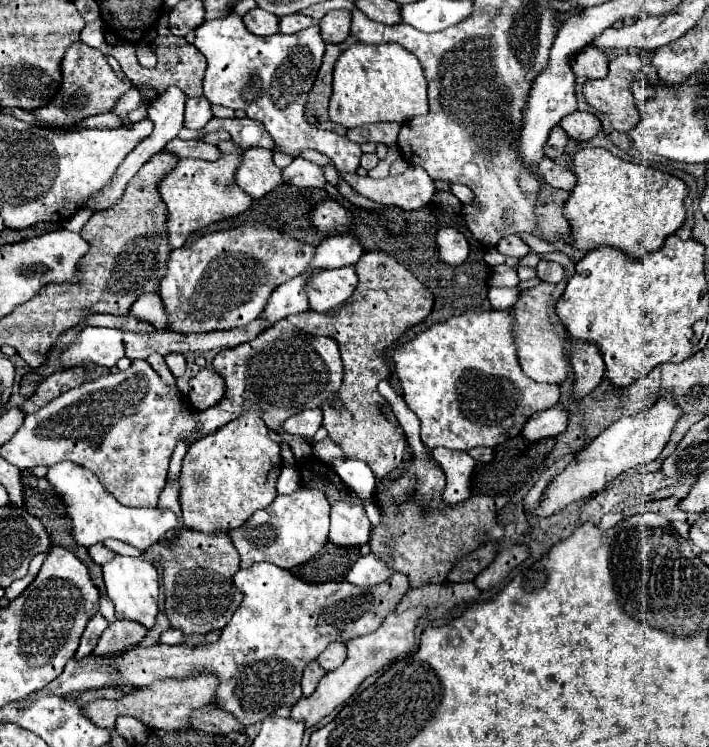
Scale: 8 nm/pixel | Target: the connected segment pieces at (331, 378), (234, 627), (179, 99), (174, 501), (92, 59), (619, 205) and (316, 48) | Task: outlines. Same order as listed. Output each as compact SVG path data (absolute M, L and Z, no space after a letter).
M281 319L273 327L265 329L251 343L219 351L213 359L213 369L219 371L221 377L225 377L227 391L221 405L205 409L205 413L197 413L197 429L189 443L215 433L219 427L239 417L245 399L255 401L261 407L265 425L271 431L283 435L285 431L281 429L281 421L297 415L307 407L321 407L325 399L337 393L343 381L343 363L339 357L337 341L333 341L331 337L301 335L287 319Z
M255 563L249 569L239 569L233 577L235 587L243 593L243 601L221 631L219 641L205 645L205 647L183 647L183 645L133 645L131 649L125 649L117 653L115 657L93 657L87 655L83 659L71 657L63 669L63 673L51 681L43 691L49 693L71 693L71 691L85 691L85 689L97 689L103 685L151 685L155 679L177 679L177 677L189 677L199 671L211 671L219 675L219 687L217 687L217 705L235 713L235 717L241 721L241 725L249 727L265 717L273 715L283 705L295 705L301 699L301 675L307 663L311 663L329 643L343 641L347 643L353 637L365 635L375 631L383 619L397 607L405 591L409 589L409 581L405 573L393 573L385 583L373 585L373 587L355 587L347 581L341 583L325 583L325 585L313 585L303 583L301 579L293 577L289 571L271 565L271 563Z
M167 87L165 93L163 93L161 97L157 97L157 101L153 103L153 107L149 109L149 119L151 119L153 125L155 125L153 133L151 133L147 139L143 139L143 141L125 157L125 161L119 165L117 177L113 177L113 185L109 185L109 189L105 189L105 195L107 195L107 197L101 197L101 205L87 205L89 209L93 209L93 211L103 211L103 209L109 209L111 205L115 205L115 203L121 199L125 185L127 185L129 179L139 171L139 167L141 167L145 161L149 161L155 153L159 153L159 151L165 147L167 141L171 141L171 139L177 137L179 129L183 127L183 109L185 109L185 93L183 93L181 89L177 89L177 87Z
M177 477L177 479L173 479L173 481L167 481L165 489L161 491L161 497L159 497L157 507L159 507L159 509L165 509L165 511L173 511L173 513L177 515L177 519L181 521L179 495L181 495L181 483L179 483L179 477Z
M75 41L63 55L61 59L61 89L57 91L55 99L49 101L47 105L29 111L35 115L41 123L45 123L51 129L73 129L77 127L83 119L97 115L97 113L107 113L115 107L119 97L133 87L133 83L127 77L119 77L119 73L107 63L107 55L101 53L95 47L85 45L83 41Z
M589 147L573 157L577 187L565 203L565 217L571 223L571 237L577 249L591 251L599 245L611 245L635 257L657 251L665 237L675 233L687 219L685 199L689 185L649 165L629 163L607 149Z
M231 11L225 17L205 21L195 31L195 47L207 59L203 93L213 105L223 105L233 111L243 109L249 119L261 121L273 135L275 143L293 157L303 149L317 149L333 161L337 171L357 171L363 155L359 143L349 141L345 135L315 129L303 115L307 93L313 87L327 47L317 23L291 35L275 33L269 37L259 37L247 31L243 19Z

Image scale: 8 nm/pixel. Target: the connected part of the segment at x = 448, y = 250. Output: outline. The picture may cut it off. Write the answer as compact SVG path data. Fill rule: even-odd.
M441 227L437 233L437 245L439 245L439 255L445 263L449 265L459 265L467 259L469 245L463 233L459 233L453 227Z

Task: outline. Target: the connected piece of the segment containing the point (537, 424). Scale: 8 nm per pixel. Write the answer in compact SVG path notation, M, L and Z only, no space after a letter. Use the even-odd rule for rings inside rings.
M555 405L551 409L545 409L541 413L535 413L523 427L521 435L527 441L535 441L535 439L545 439L545 437L557 437L565 431L567 427L567 417L569 413L561 407Z

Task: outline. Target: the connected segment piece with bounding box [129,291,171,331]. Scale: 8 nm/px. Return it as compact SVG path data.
M143 293L131 307L129 307L129 317L135 317L139 321L147 321L155 329L163 331L169 329L169 315L161 303L159 293Z

